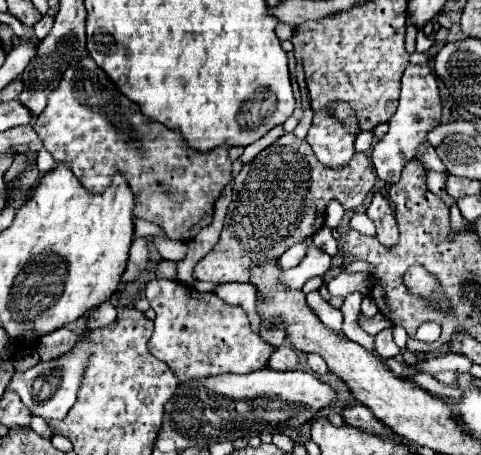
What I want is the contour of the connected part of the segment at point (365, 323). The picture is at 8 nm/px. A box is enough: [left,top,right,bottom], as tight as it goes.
[358,313,392,335]

